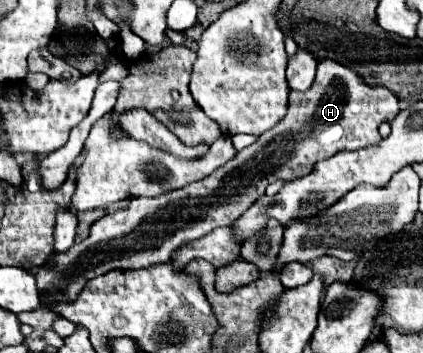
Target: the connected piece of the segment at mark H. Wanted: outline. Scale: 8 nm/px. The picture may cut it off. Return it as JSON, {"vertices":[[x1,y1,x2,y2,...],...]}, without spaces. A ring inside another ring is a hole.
{"vertices":[[324,59,318,63,316,79,308,91,290,91,286,117,278,125,274,125,274,129,262,133,250,147,242,149,234,159,218,167,206,179,198,183,190,183,182,189,164,193,160,197,134,197,126,209,118,209,114,213,106,213,104,217,100,217,90,227,90,235,82,243,76,243,66,253,50,255,54,263,50,265,50,259,48,259,48,265,36,271,38,291,48,293,52,297,50,299,52,303,66,303,66,301,74,301,78,293,82,291,82,287,98,275,104,275,114,269,140,269,140,267,150,267,154,263,166,263,170,261,172,253,178,247,182,247,182,243,196,241,208,235,216,227,232,225,256,199,264,195,264,189,270,183,278,179,292,181,292,179,304,177,312,171,314,163,328,159,342,149,354,151,366,145,380,143,382,137,378,133,378,125,384,121,392,121,398,115,398,111,400,111,398,99,392,91,388,91,386,87,370,87,348,67,336,61]]}

